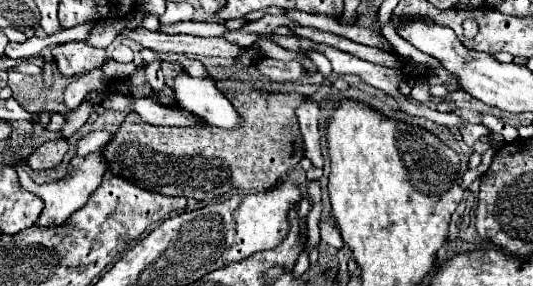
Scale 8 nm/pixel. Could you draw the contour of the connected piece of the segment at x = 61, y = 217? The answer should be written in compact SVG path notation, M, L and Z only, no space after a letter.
M101 150L95 152L95 154L89 154L85 158L79 158L75 156L69 166L67 166L67 174L57 180L57 182L49 182L49 184L43 184L43 186L37 186L27 172L19 172L19 180L21 180L21 186L29 192L33 192L35 196L39 196L43 202L45 202L45 208L37 220L39 226L57 226L61 222L65 222L75 210L83 208L87 198L91 196L91 192L101 184L101 178L105 174L105 162L101 162Z

